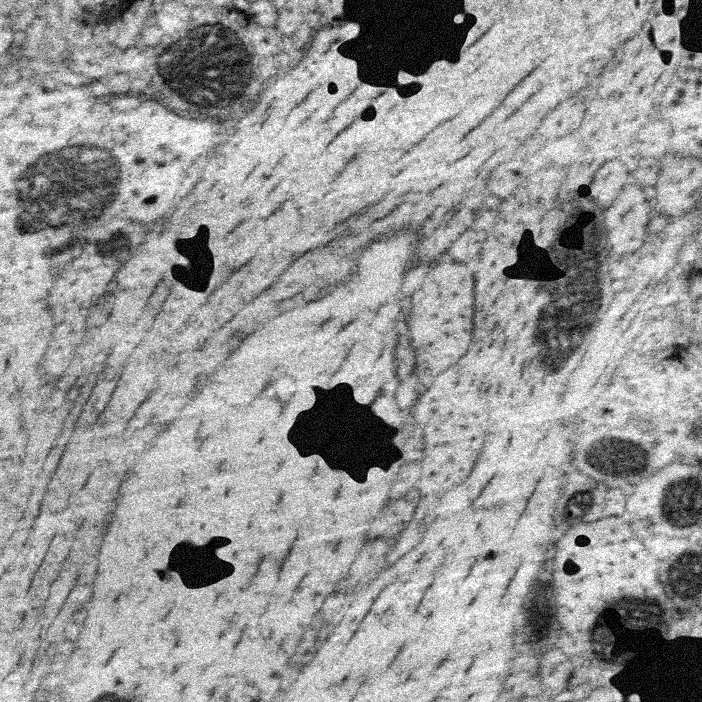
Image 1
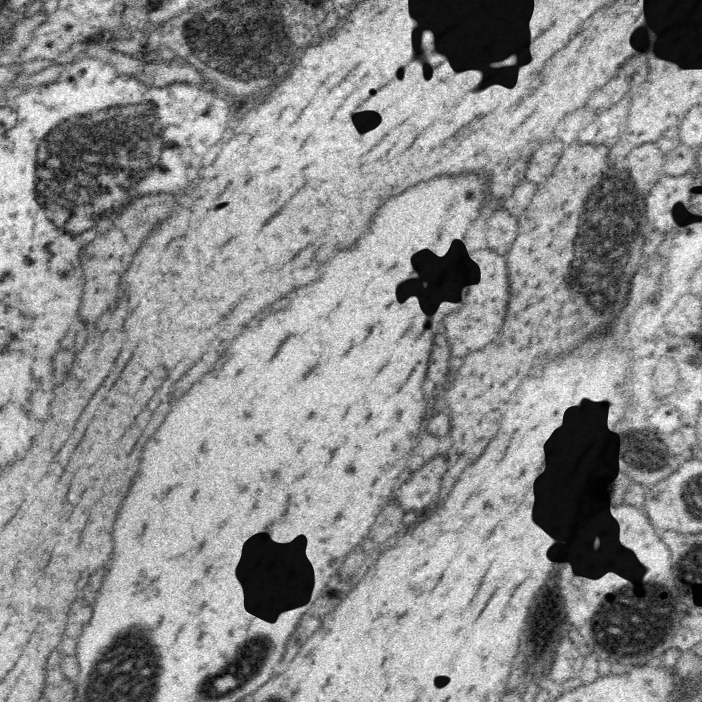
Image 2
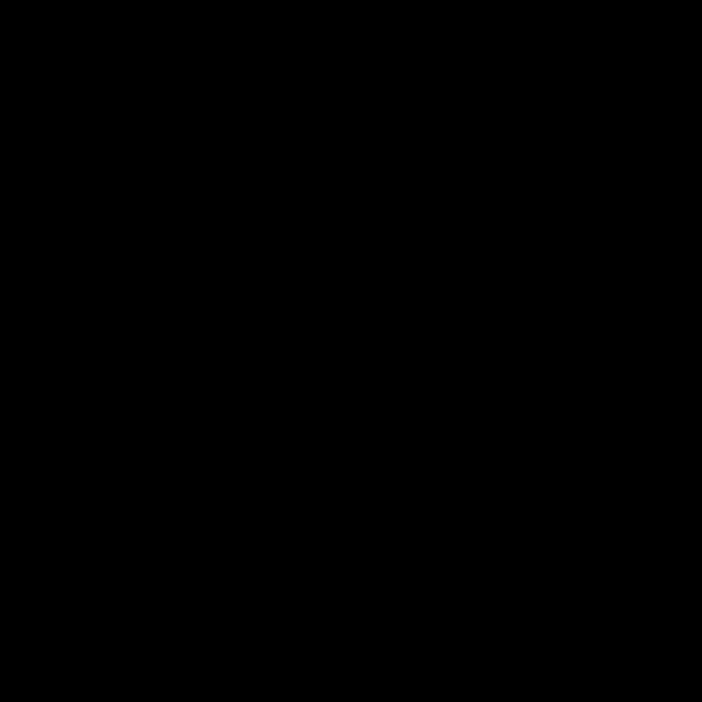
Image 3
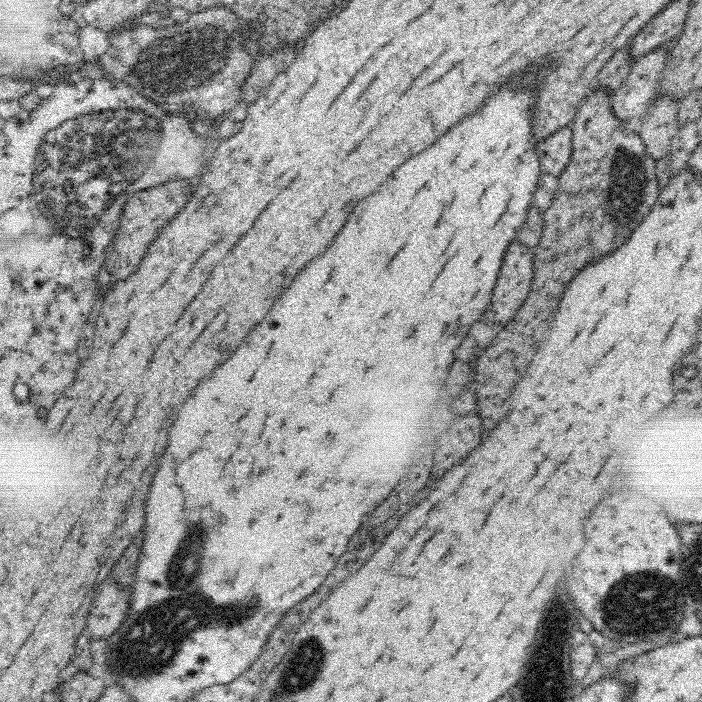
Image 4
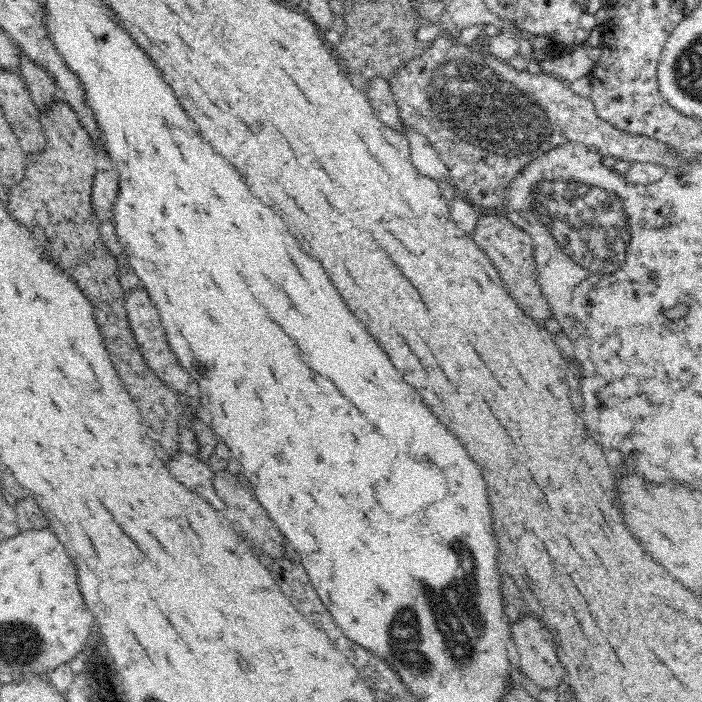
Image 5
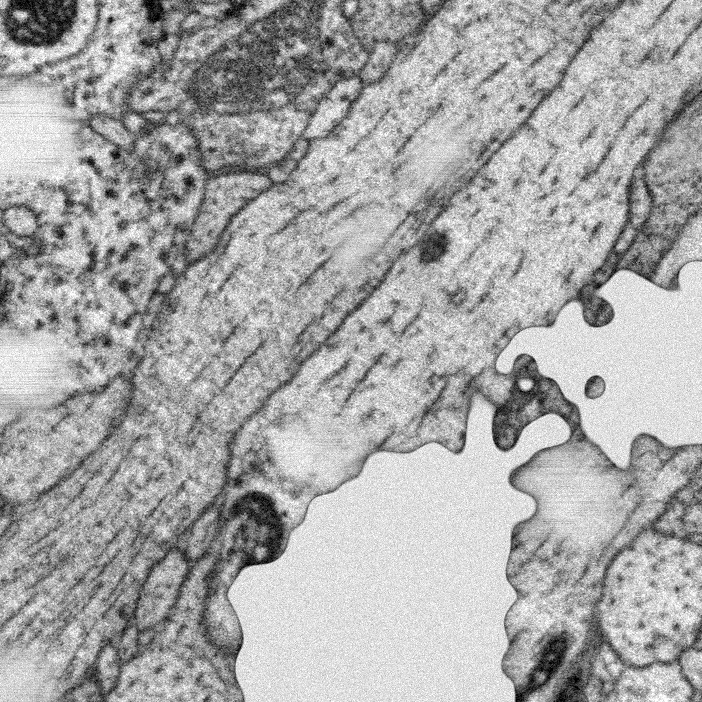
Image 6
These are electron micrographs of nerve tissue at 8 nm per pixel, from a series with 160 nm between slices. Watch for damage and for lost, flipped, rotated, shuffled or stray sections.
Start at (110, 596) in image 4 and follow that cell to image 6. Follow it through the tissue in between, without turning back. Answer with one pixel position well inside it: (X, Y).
(159, 593)

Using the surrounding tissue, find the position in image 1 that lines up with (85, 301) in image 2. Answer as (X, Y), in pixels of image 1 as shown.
(65, 334)

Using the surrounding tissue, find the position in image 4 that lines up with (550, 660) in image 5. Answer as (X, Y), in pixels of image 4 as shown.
(112, 602)

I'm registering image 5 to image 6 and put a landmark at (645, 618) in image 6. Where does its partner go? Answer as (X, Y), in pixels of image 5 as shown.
(40, 610)

